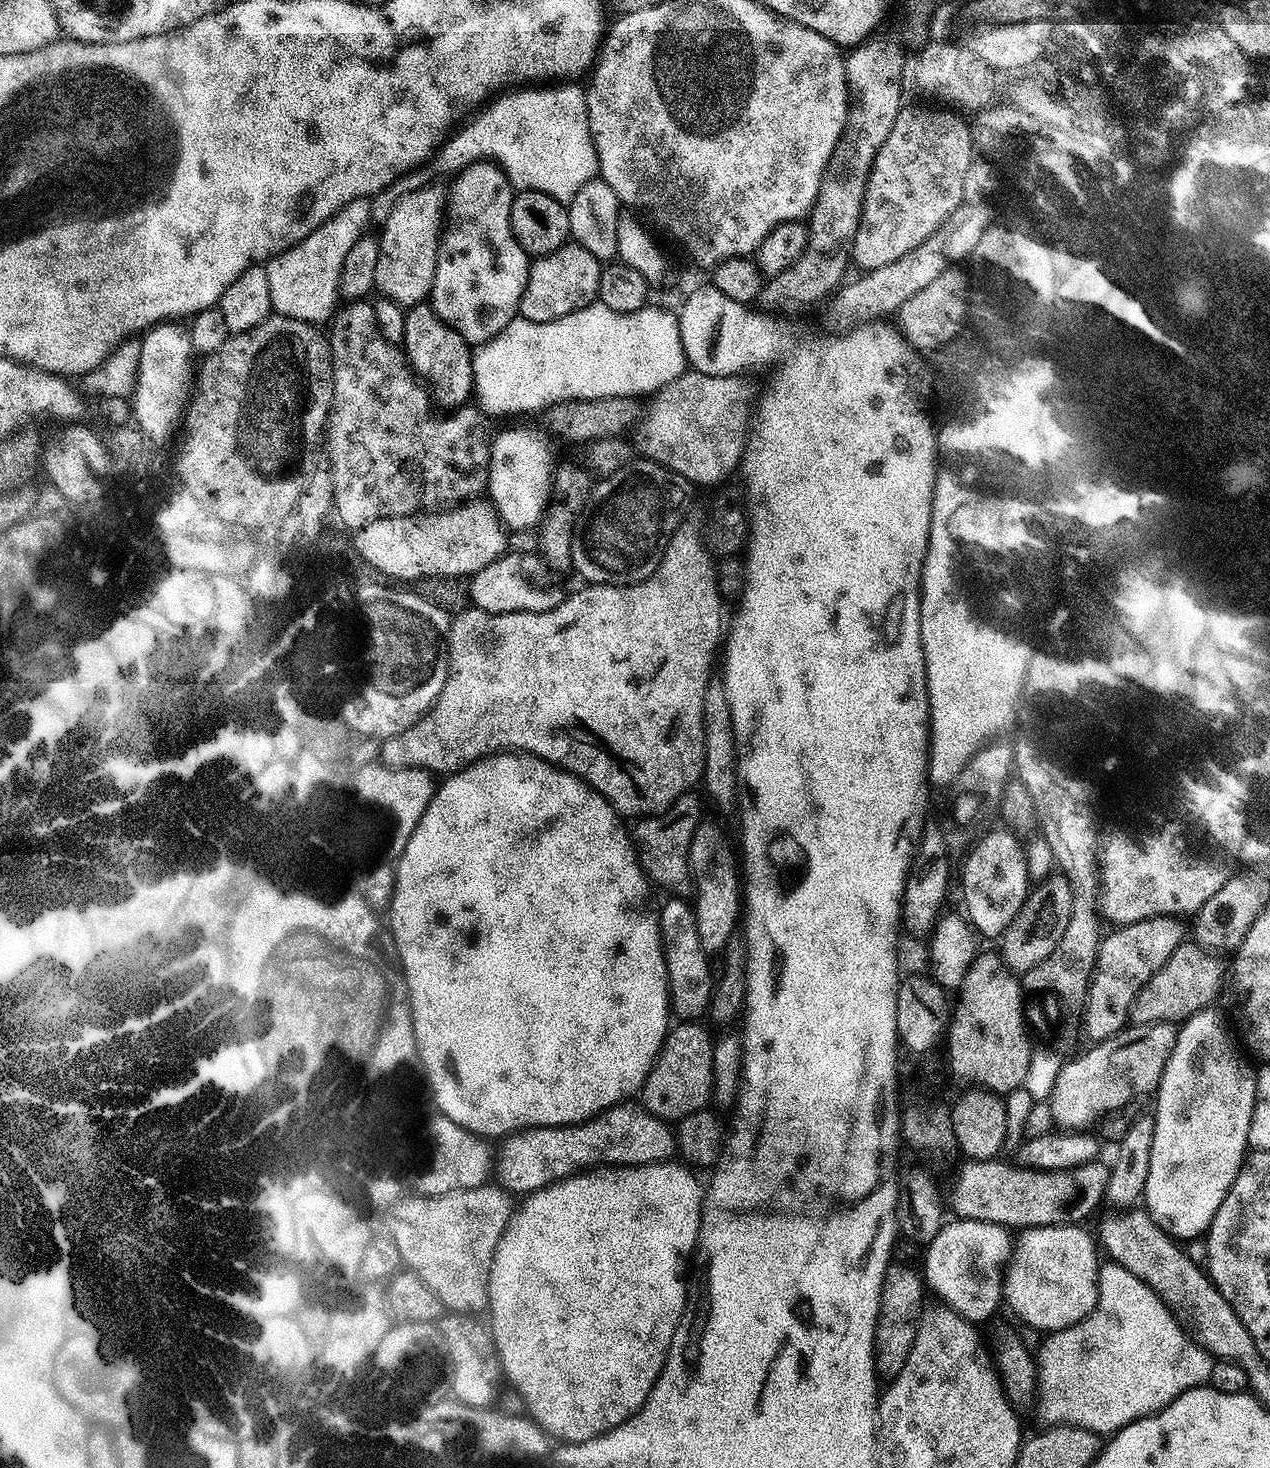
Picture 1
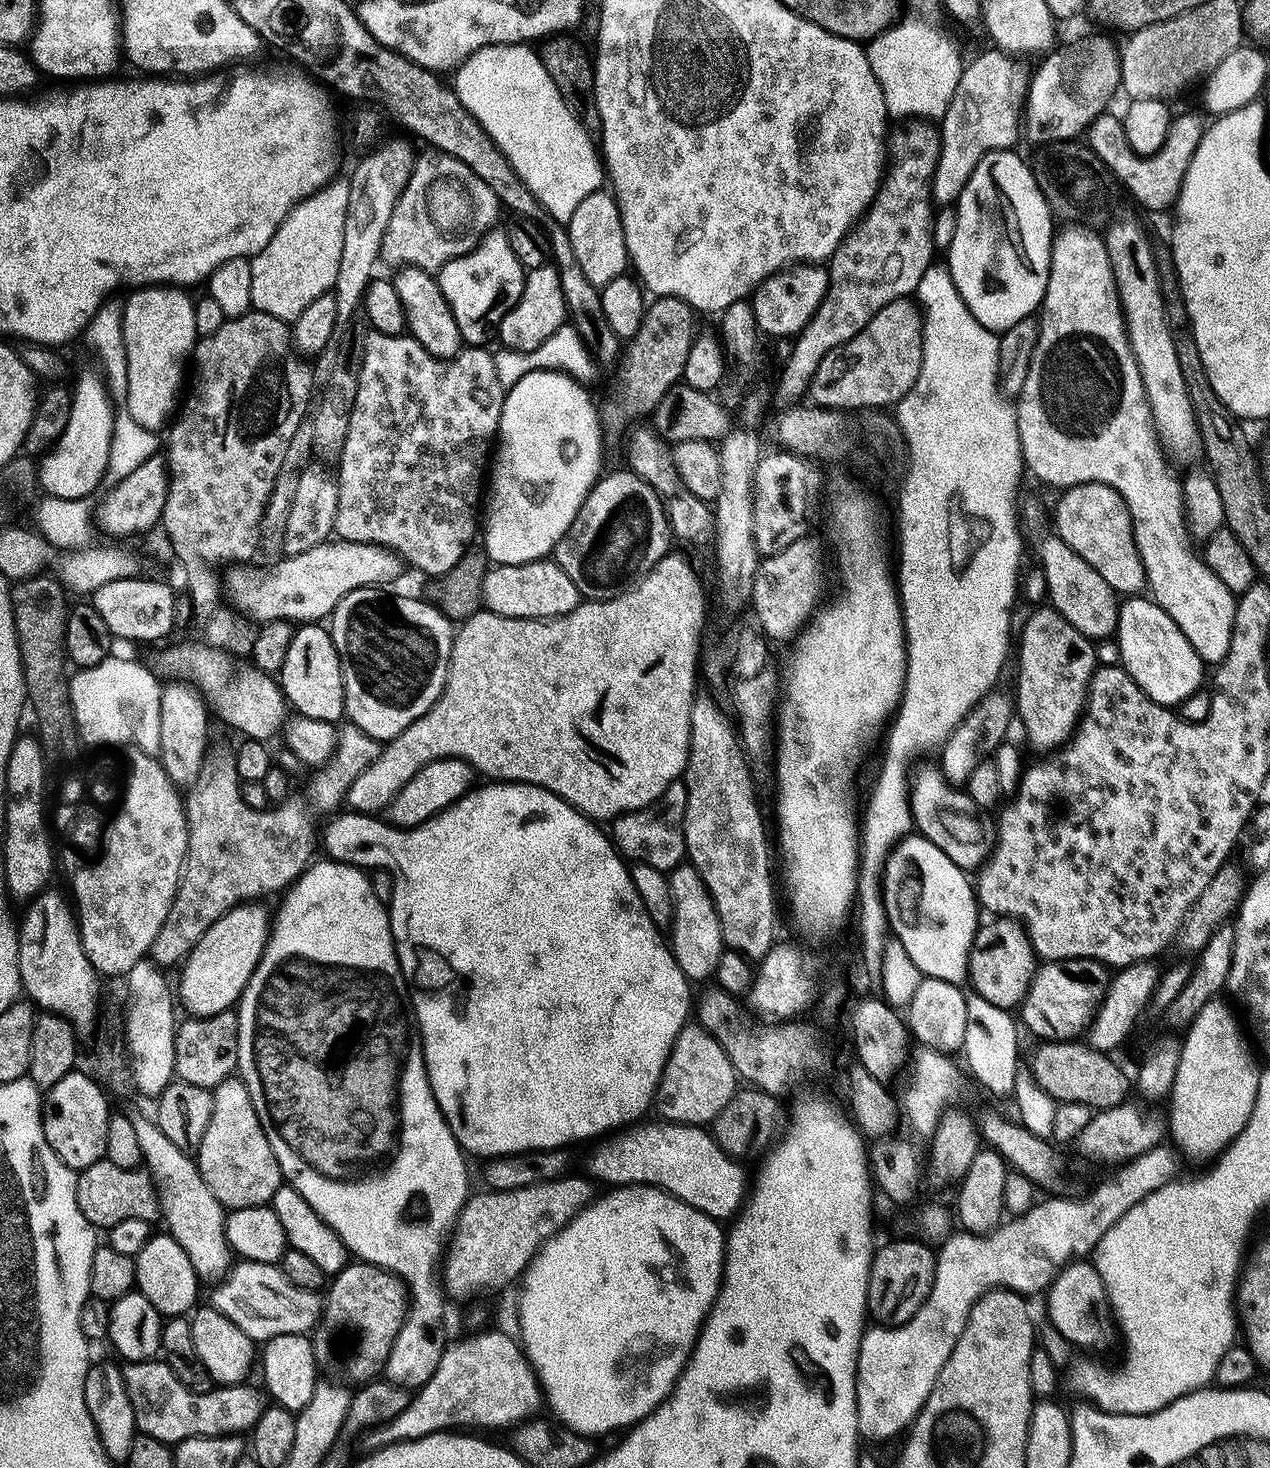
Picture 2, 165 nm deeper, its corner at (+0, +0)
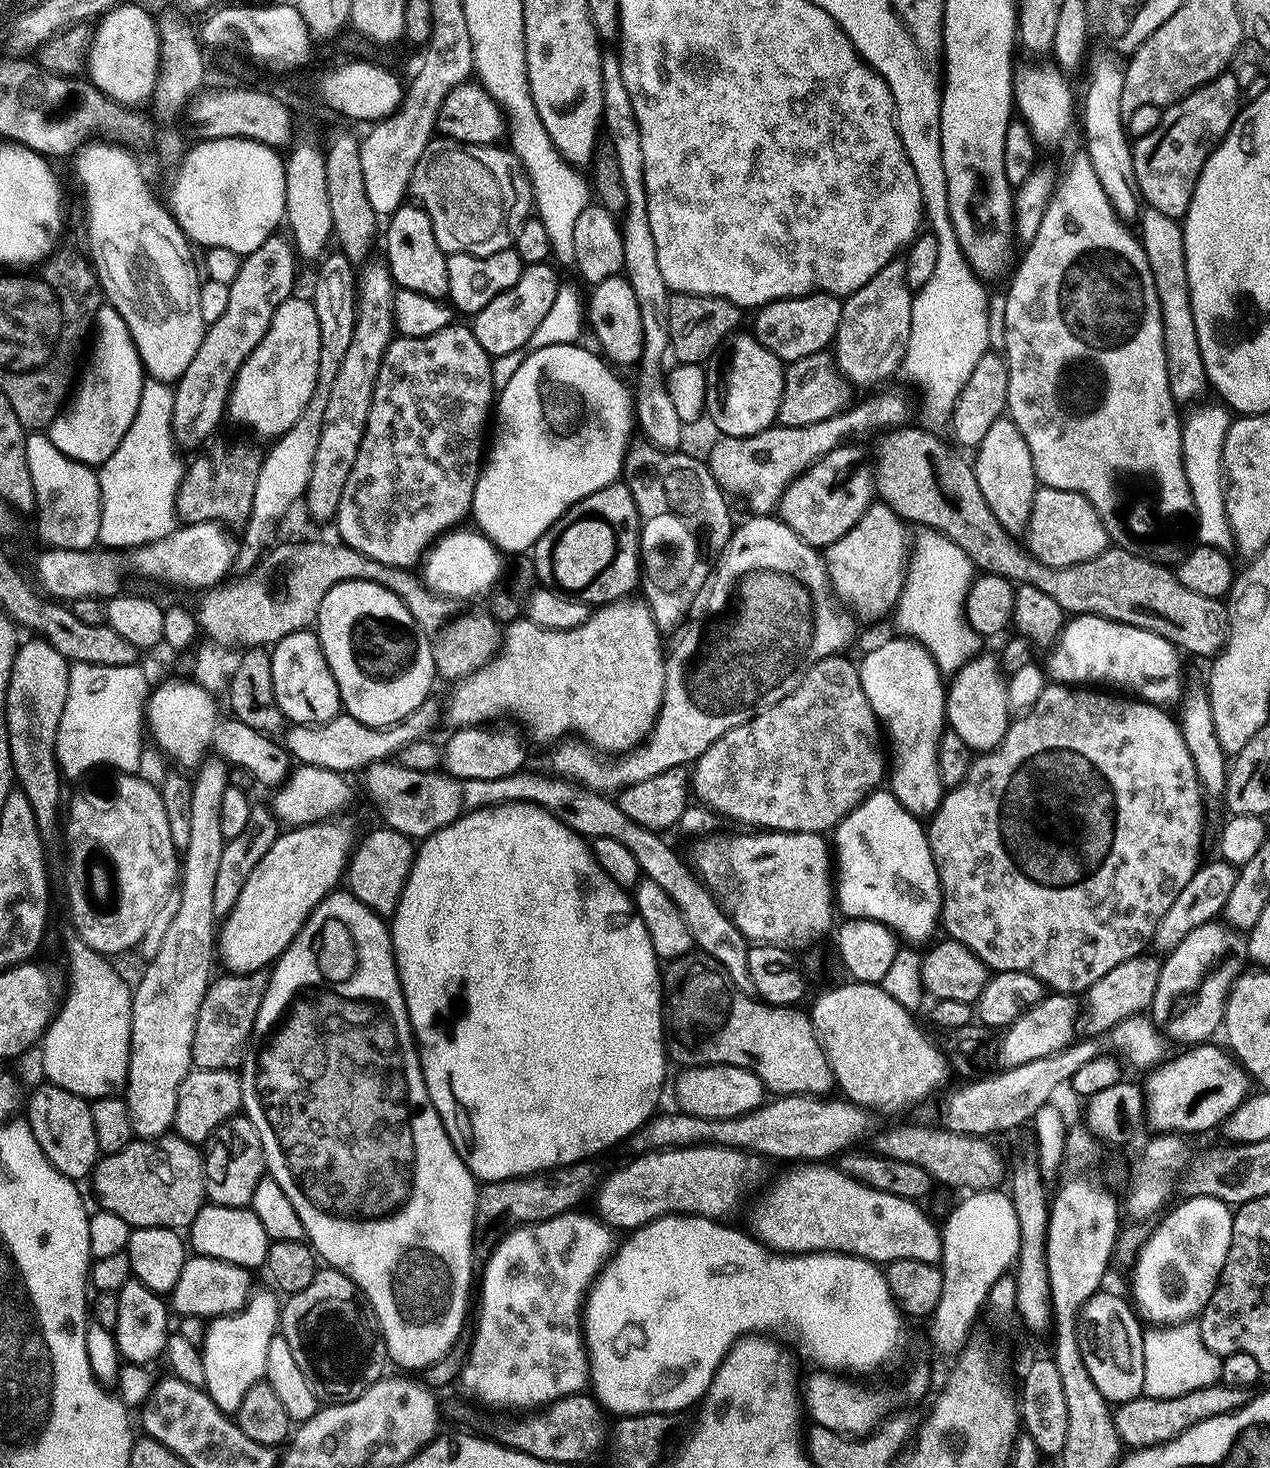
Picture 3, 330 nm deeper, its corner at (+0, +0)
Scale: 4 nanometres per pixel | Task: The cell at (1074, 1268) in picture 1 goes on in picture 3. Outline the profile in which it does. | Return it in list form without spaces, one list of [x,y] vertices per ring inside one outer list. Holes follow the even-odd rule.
[[[1099,1290],[1085,1302],[1079,1314],[1079,1323],[1086,1326],[1080,1332],[1080,1349],[1084,1355],[1086,1368],[1090,1378],[1094,1378],[1094,1386],[1101,1390],[1106,1390],[1109,1401],[1123,1402],[1125,1400],[1135,1400],[1144,1391],[1144,1334],[1141,1317],[1137,1309],[1133,1307],[1127,1299],[1123,1300],[1116,1292],[1106,1292]]]

